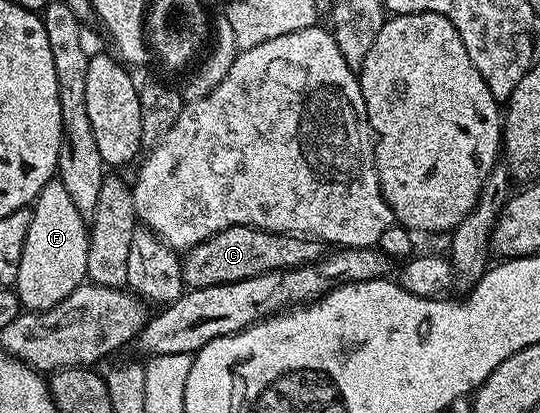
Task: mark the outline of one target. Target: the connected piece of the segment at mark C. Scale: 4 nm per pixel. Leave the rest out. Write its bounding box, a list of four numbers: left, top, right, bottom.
[182,224,325,289]

